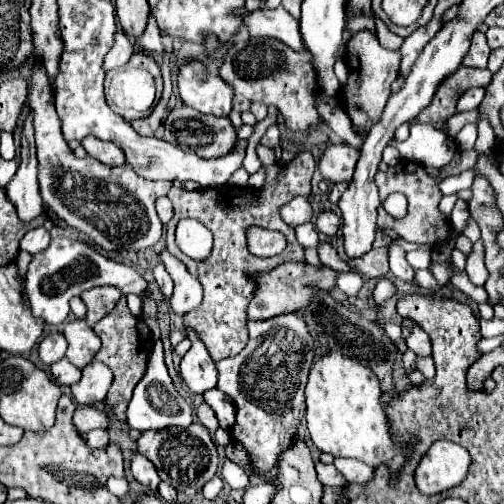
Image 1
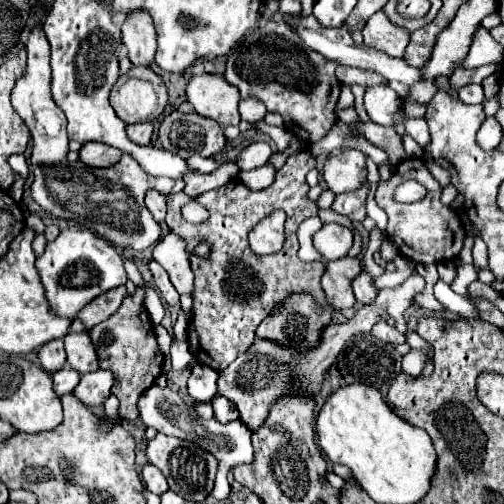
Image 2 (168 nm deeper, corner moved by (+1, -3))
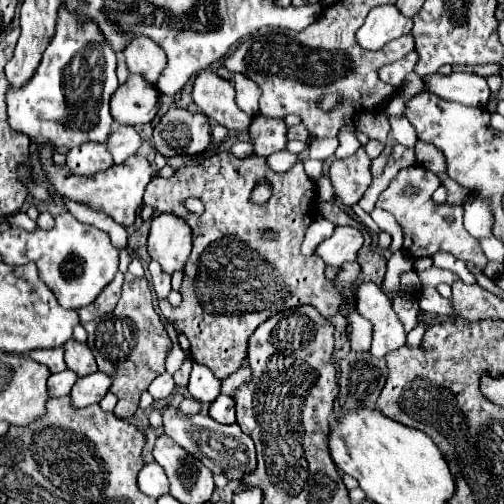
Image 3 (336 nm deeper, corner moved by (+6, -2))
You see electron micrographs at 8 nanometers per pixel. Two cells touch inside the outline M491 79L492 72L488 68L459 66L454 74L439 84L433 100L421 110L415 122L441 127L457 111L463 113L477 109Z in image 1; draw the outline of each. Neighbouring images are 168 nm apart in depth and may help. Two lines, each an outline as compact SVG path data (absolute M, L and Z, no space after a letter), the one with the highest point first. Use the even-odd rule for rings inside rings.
M459 66L454 74L445 78L433 95L433 100L423 108L415 122L441 127L444 122L456 114L457 100L473 87L486 88L492 79L488 68L476 69Z
M473 87L468 91L465 91L461 98L457 100L456 112L463 113L469 112L472 109L477 109L481 101L483 101L486 91L485 88Z

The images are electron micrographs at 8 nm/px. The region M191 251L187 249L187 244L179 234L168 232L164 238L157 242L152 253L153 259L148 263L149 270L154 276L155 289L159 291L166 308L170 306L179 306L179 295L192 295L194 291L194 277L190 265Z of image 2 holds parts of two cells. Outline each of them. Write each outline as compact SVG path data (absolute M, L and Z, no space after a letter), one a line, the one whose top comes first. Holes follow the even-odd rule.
M171 231L154 246L153 260L166 270L179 295L192 295L194 291L195 274L189 261L191 253L185 240Z
M153 259L148 263L148 267L154 276L155 289L159 291L161 299L163 299L164 304L166 304L166 308L169 308L170 306L178 307L180 305L179 293L170 281L166 270Z

